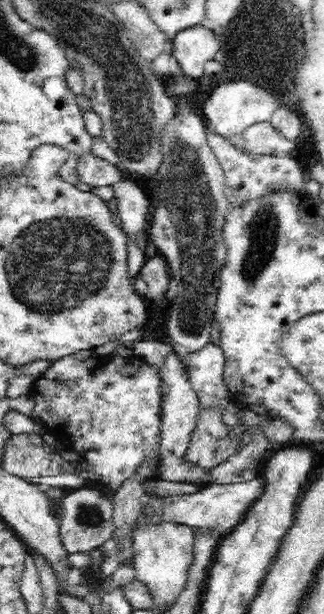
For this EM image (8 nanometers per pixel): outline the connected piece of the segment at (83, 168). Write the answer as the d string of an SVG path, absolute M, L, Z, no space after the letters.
M92 151L79 158L77 170L80 180L93 187L111 186L121 178L119 169L115 165Z

